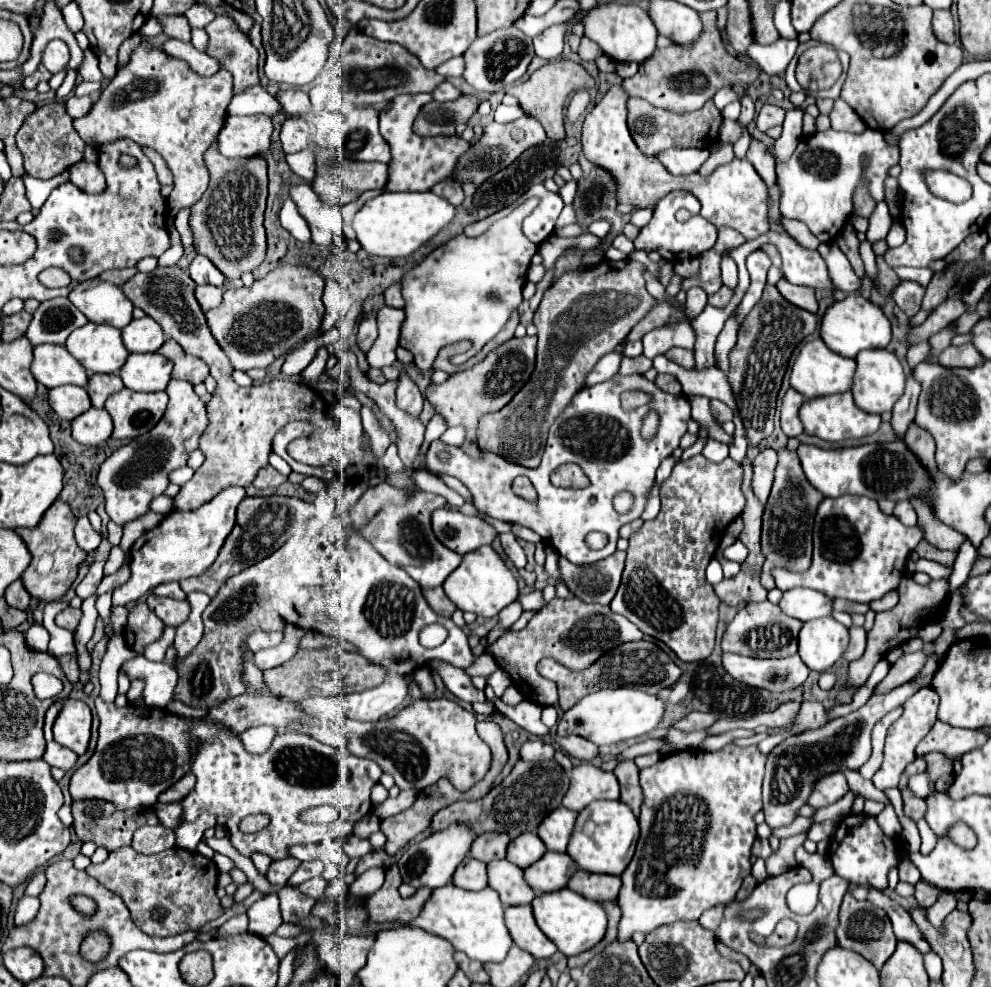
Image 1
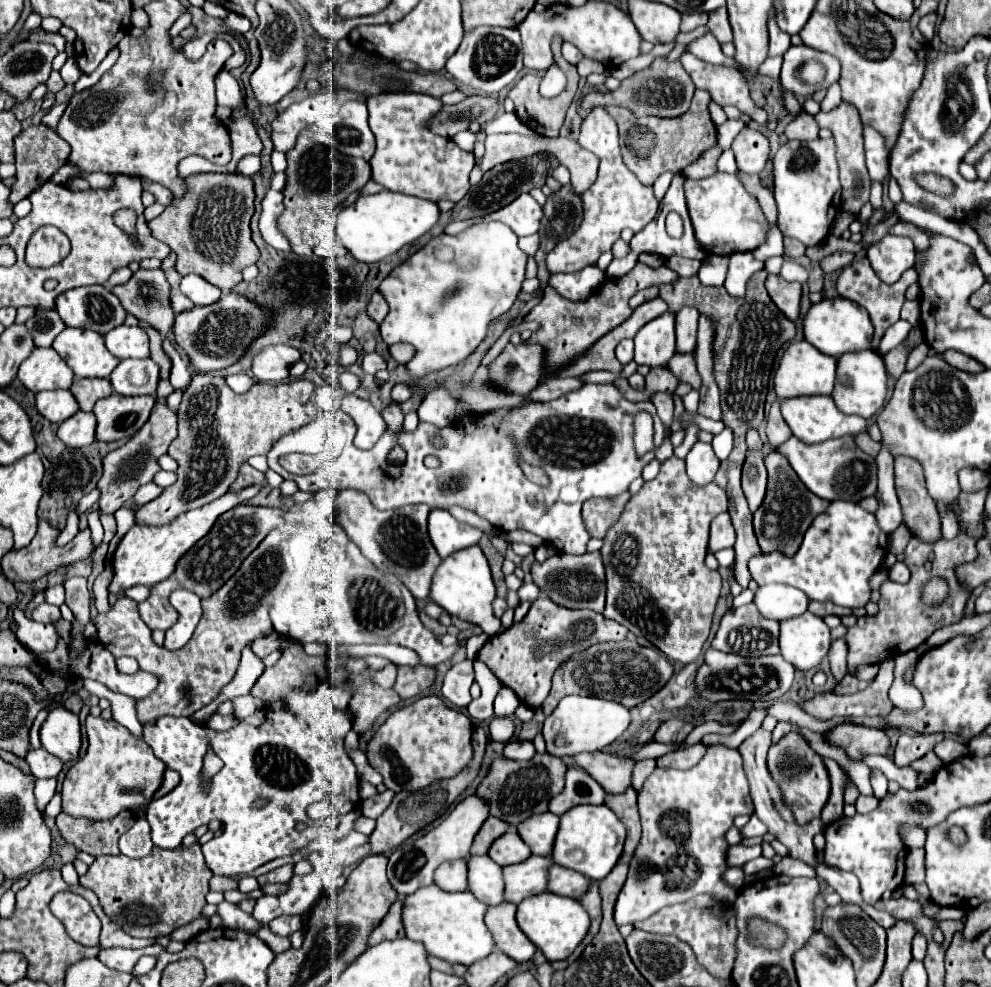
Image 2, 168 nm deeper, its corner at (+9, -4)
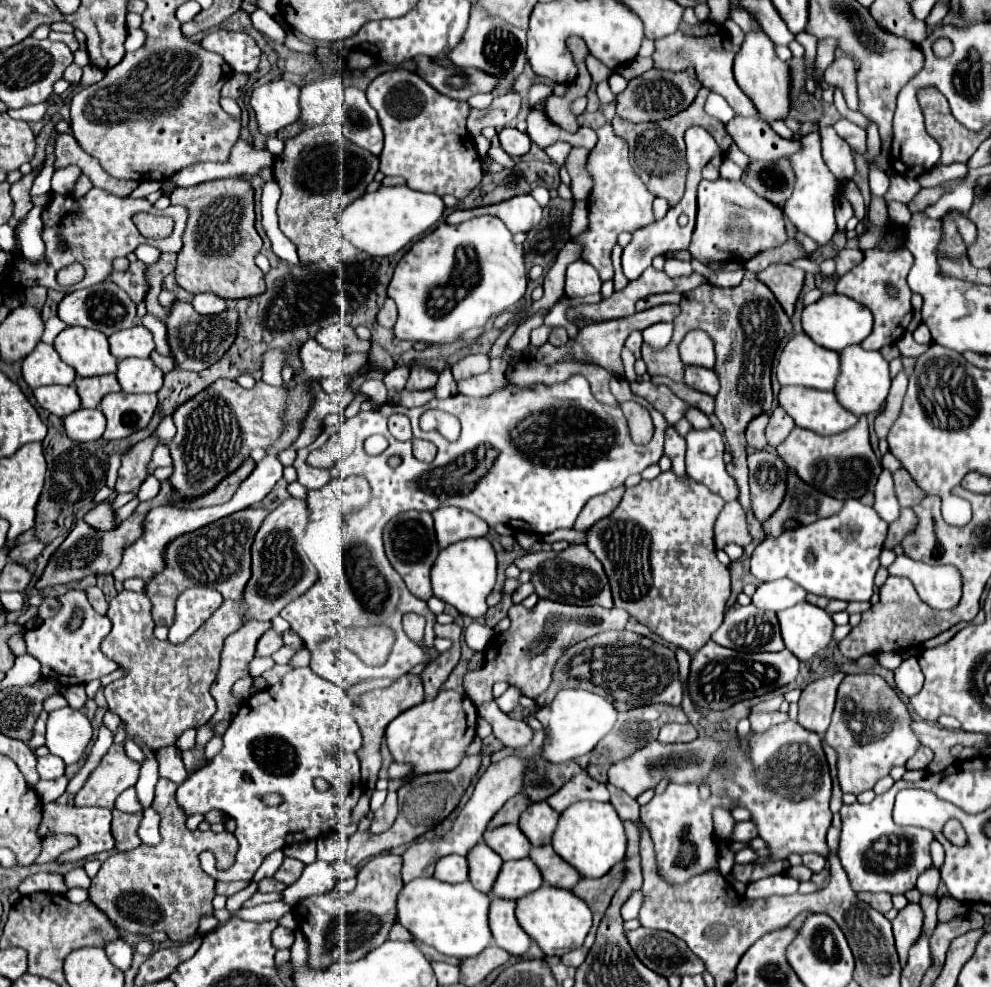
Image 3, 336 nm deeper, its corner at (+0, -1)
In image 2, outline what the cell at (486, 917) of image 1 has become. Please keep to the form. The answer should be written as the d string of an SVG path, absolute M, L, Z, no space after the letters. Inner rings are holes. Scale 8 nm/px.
M431 884L427 888L419 888L419 892L411 896L405 896L403 902L403 924L407 938L425 944L431 956L471 966L473 962L487 958L495 950L493 934L485 924L487 906L479 902L469 890L449 894Z

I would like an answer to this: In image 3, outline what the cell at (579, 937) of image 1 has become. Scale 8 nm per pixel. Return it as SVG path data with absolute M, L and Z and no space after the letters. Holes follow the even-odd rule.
M542 885L534 893L516 901L516 919L520 927L528 933L528 937L538 943L538 947L546 957L552 955L560 957L576 947L582 947L584 937L588 935L592 925L592 911L572 891L552 889L550 885Z

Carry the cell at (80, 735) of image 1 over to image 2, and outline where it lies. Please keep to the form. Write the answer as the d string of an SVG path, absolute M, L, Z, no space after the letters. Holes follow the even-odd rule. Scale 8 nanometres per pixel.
M63 706L51 710L41 726L41 744L63 762L77 760L81 748L79 716Z

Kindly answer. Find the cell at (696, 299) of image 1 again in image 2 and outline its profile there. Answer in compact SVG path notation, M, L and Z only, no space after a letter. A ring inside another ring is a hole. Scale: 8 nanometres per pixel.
M683 306L675 318L677 318L677 322L675 322L677 352L693 352L695 350L695 334L697 334L699 312L693 306Z

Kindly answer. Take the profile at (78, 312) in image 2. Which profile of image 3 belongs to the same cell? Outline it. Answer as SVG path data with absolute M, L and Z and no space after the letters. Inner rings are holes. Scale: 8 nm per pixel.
M106 279L98 285L68 293L58 305L58 317L68 325L98 329L106 337L110 337L112 333L116 333L120 329L128 329L128 327L136 325L136 303L128 297L128 293L124 289L120 289L110 279Z

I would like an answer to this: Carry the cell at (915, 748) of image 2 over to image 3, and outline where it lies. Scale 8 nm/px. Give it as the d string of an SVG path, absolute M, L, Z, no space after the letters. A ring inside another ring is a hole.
M920 747L920 749L916 751L916 755L906 763L906 769L926 769L928 763L932 761L932 757L934 757L932 749L928 749L928 747Z

